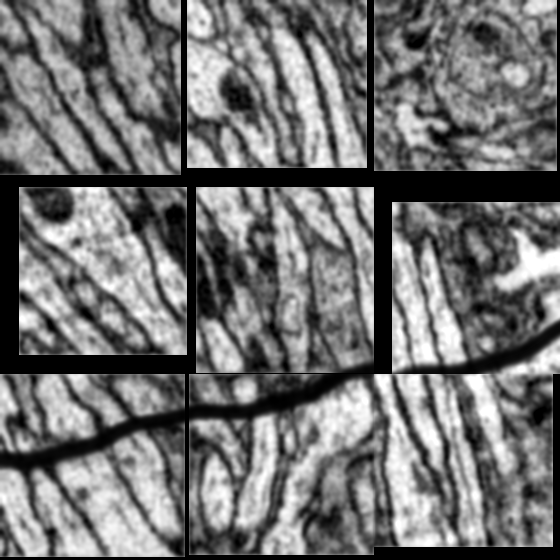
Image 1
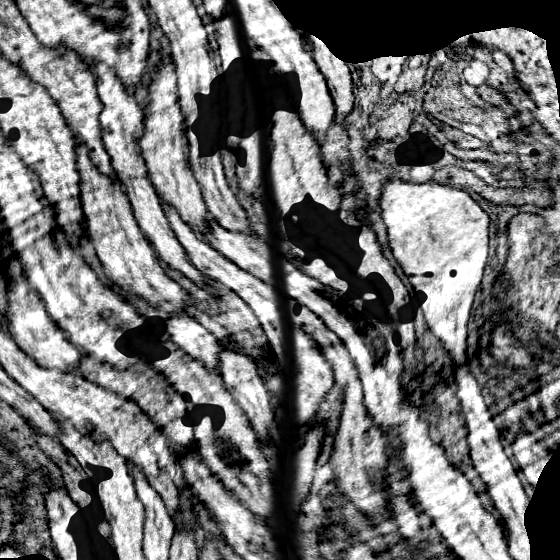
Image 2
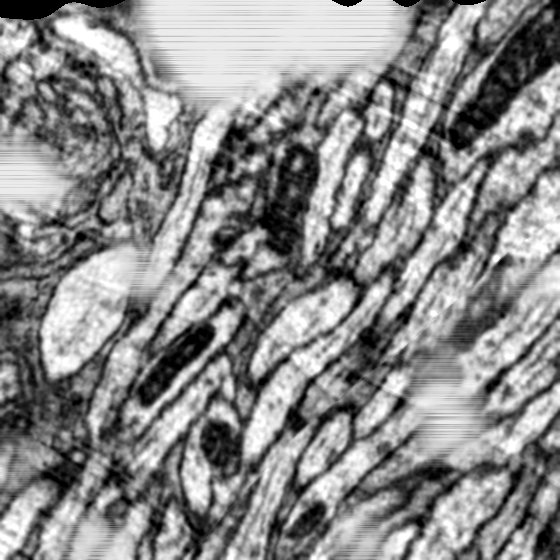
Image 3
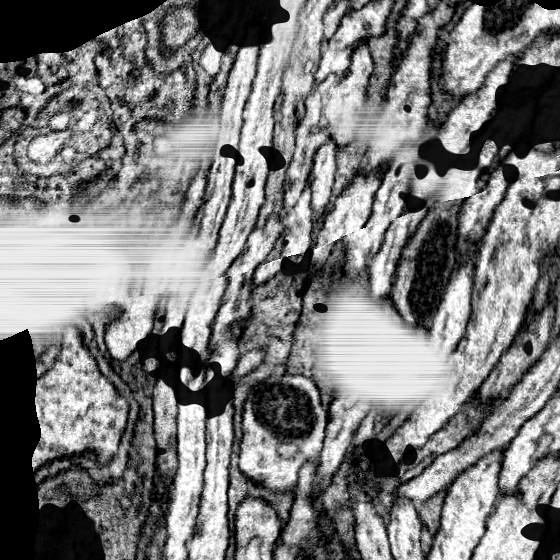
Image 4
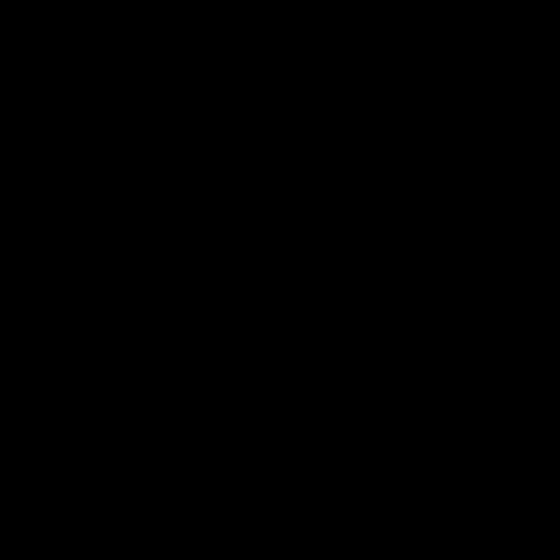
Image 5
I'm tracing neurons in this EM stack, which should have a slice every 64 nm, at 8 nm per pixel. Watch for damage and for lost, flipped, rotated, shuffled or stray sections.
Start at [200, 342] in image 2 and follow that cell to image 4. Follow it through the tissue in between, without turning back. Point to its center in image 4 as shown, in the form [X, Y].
[447, 332]

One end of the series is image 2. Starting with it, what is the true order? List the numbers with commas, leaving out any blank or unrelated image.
2, 3, 4, 1

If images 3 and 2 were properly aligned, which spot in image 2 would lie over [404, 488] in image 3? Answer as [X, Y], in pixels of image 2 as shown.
[138, 415]

